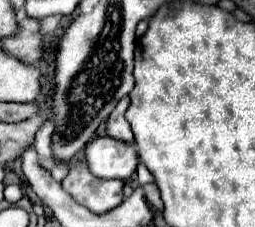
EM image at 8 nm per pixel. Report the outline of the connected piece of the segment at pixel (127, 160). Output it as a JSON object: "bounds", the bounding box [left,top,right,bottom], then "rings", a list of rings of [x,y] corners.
{"bounds":[85,136,137,180],"rings":[[[111,136],[93,138],[85,146],[85,162],[97,178],[127,180],[137,170],[137,150]]]}

